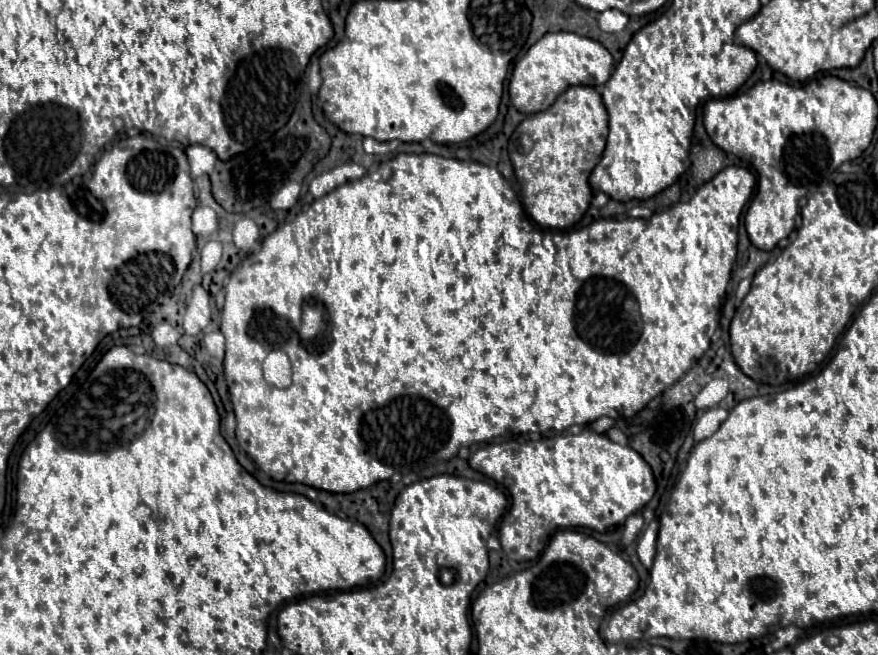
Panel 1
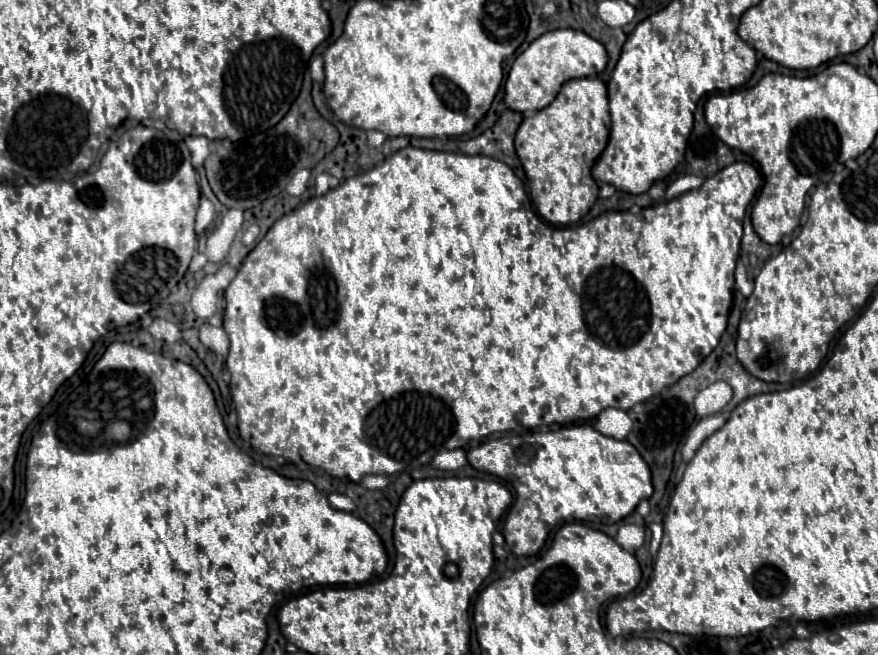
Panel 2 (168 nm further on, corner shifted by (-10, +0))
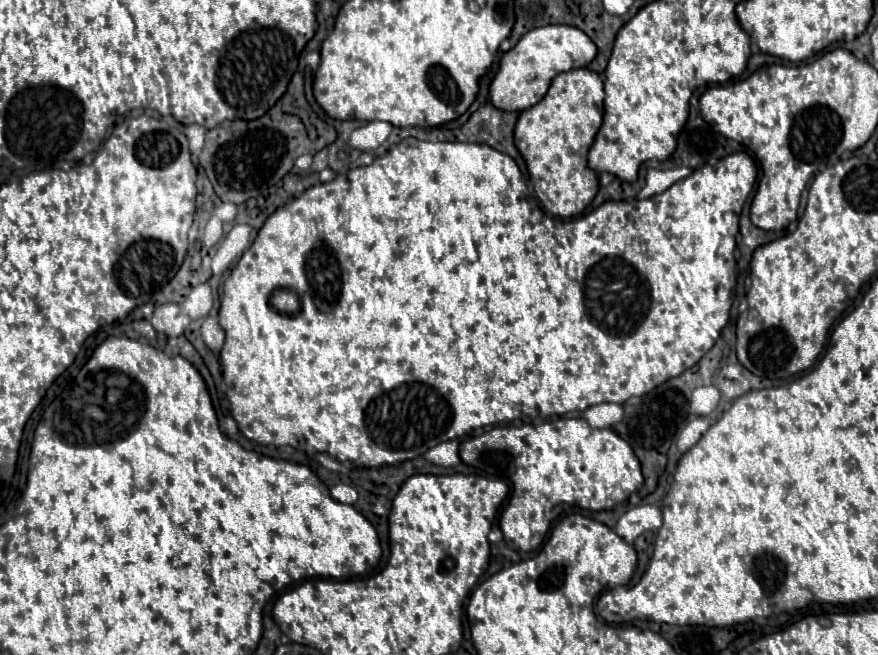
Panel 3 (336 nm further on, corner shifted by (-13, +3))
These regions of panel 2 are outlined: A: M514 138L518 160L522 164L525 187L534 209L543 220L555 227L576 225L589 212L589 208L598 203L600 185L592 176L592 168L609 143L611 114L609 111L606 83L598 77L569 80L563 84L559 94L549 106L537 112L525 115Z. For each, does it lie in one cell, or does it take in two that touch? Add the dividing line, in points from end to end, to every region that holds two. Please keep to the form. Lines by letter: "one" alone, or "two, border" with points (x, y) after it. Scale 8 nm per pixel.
A: one

